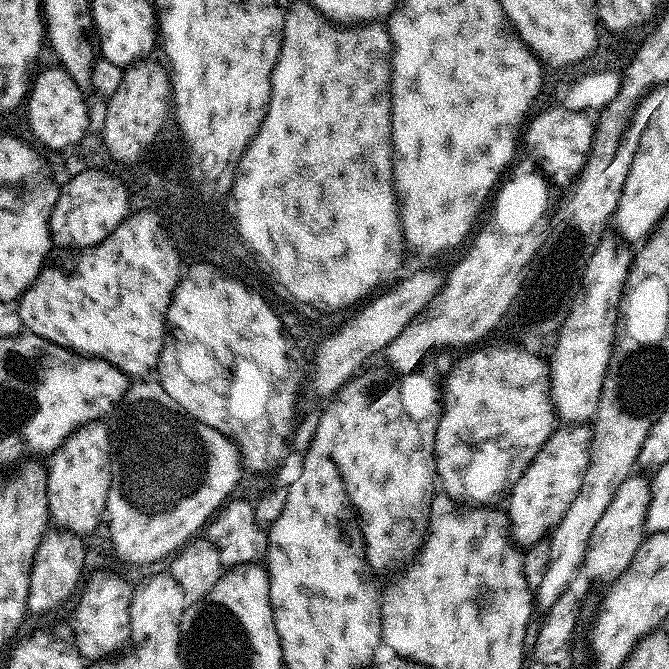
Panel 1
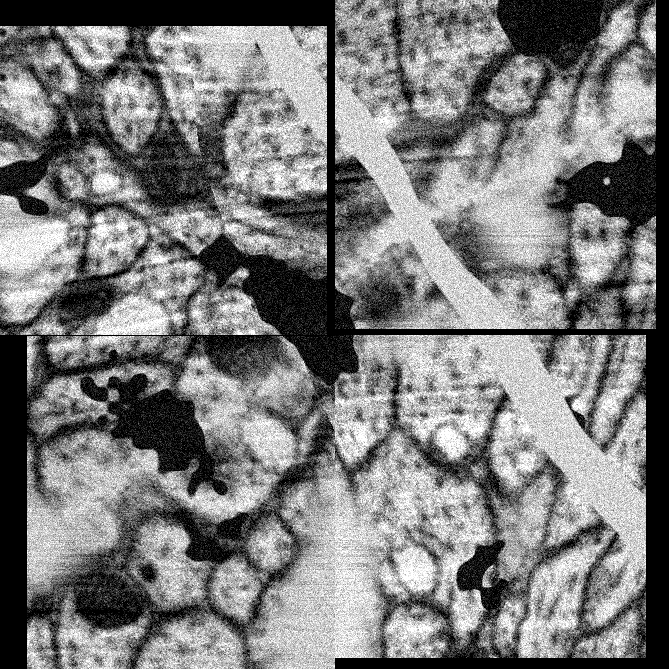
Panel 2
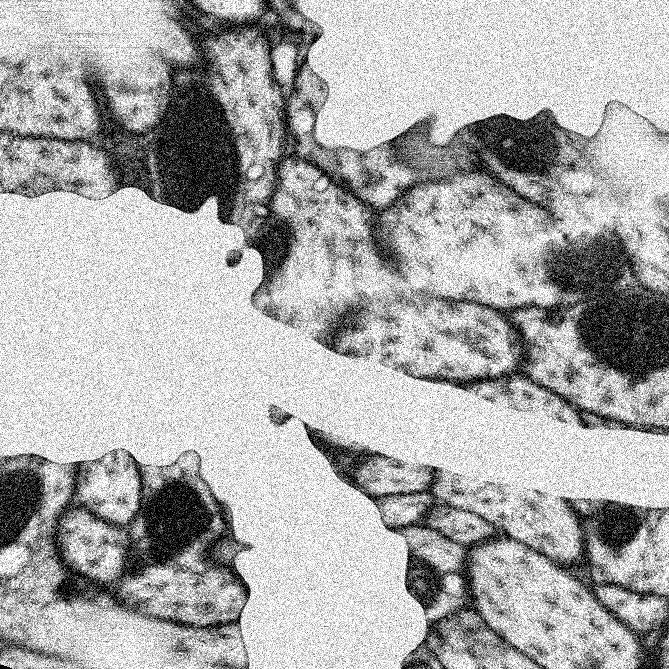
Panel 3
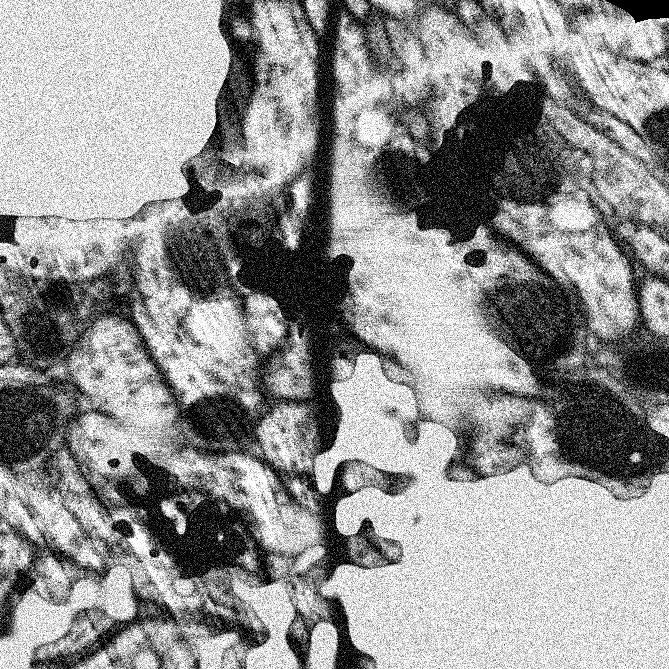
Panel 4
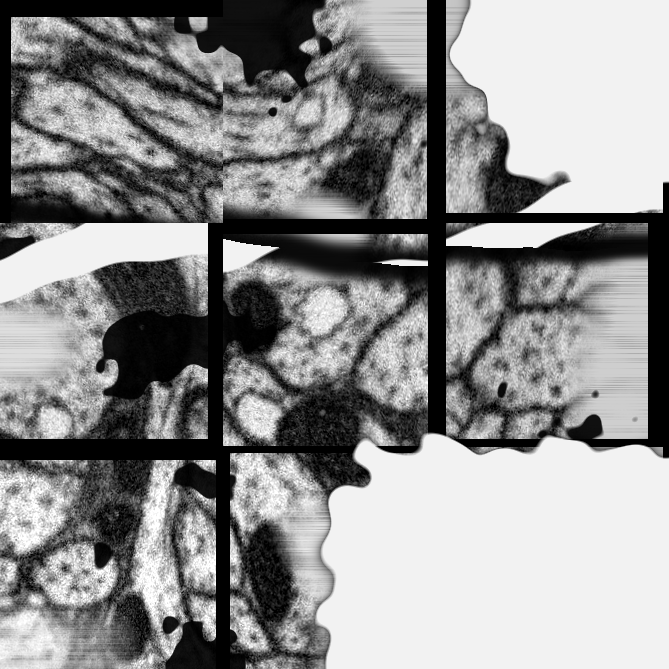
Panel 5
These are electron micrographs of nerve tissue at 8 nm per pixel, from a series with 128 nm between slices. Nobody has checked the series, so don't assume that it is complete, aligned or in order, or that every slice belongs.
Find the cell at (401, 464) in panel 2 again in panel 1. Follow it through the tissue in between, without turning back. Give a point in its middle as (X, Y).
(461, 605)

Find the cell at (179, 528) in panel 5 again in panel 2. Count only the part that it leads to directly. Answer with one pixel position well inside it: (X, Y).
(112, 242)

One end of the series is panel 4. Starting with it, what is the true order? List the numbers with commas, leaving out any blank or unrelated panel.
4, 3, 5, 2, 1

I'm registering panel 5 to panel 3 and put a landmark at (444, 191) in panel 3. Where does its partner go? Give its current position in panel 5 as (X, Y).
(372, 204)

